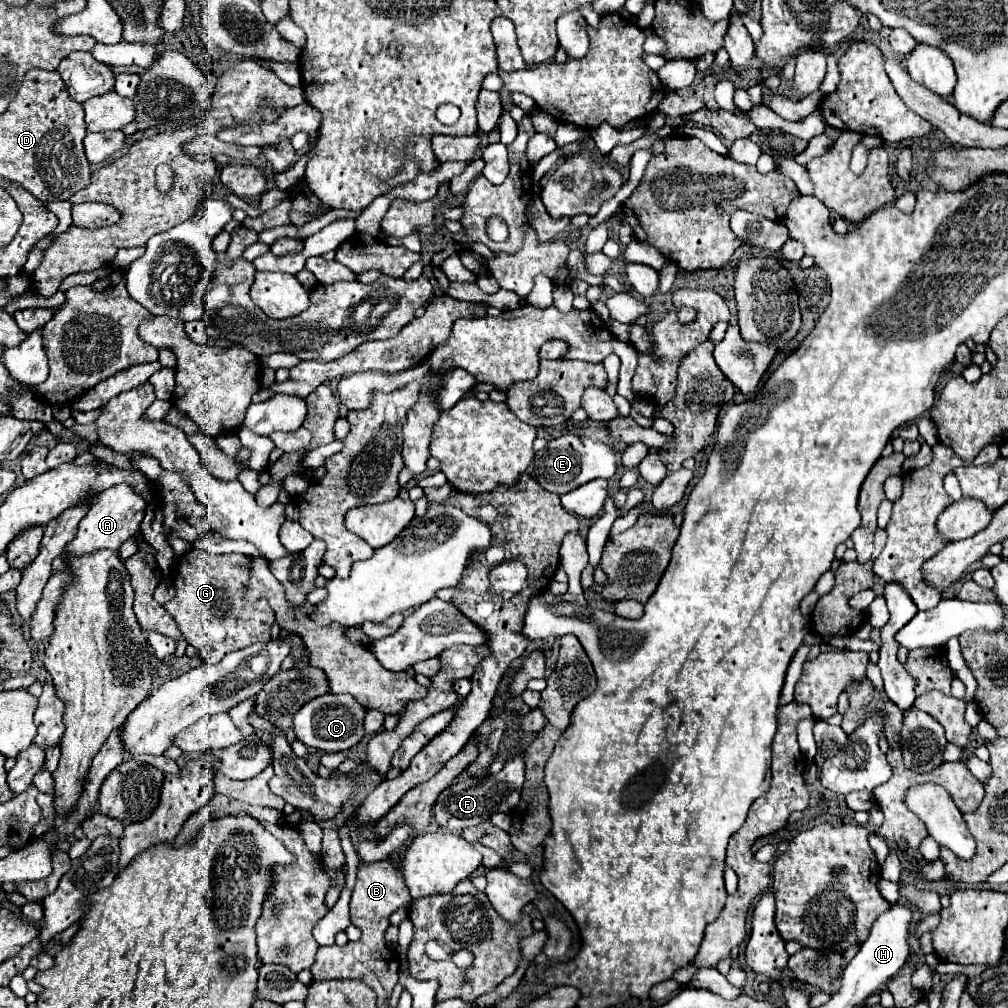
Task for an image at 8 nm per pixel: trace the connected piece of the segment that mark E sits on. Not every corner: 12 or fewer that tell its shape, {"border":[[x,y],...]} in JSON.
{"border":[[578,436],[554,438],[536,452],[532,476],[566,494],[612,478],[614,450]]}

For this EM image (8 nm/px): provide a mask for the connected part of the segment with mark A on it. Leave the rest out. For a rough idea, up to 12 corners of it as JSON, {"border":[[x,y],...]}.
{"border":[[116,484],[94,500],[66,552],[120,550],[146,500]]}

